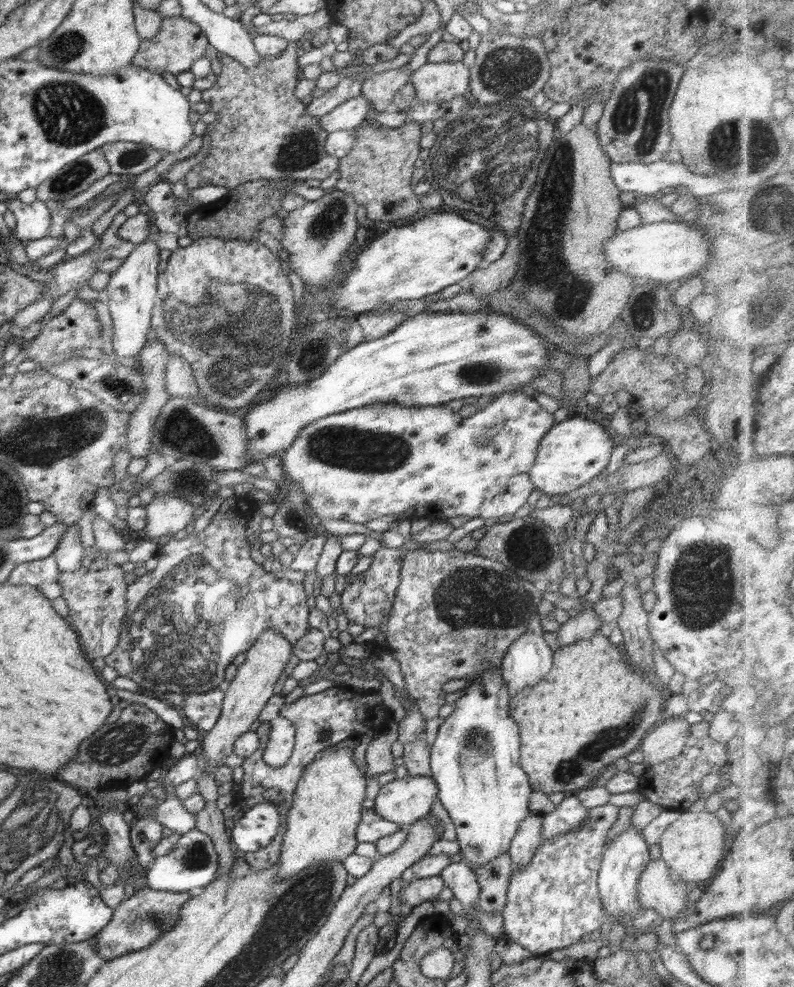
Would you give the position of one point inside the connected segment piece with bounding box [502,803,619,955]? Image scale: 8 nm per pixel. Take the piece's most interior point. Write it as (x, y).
(552, 902)

